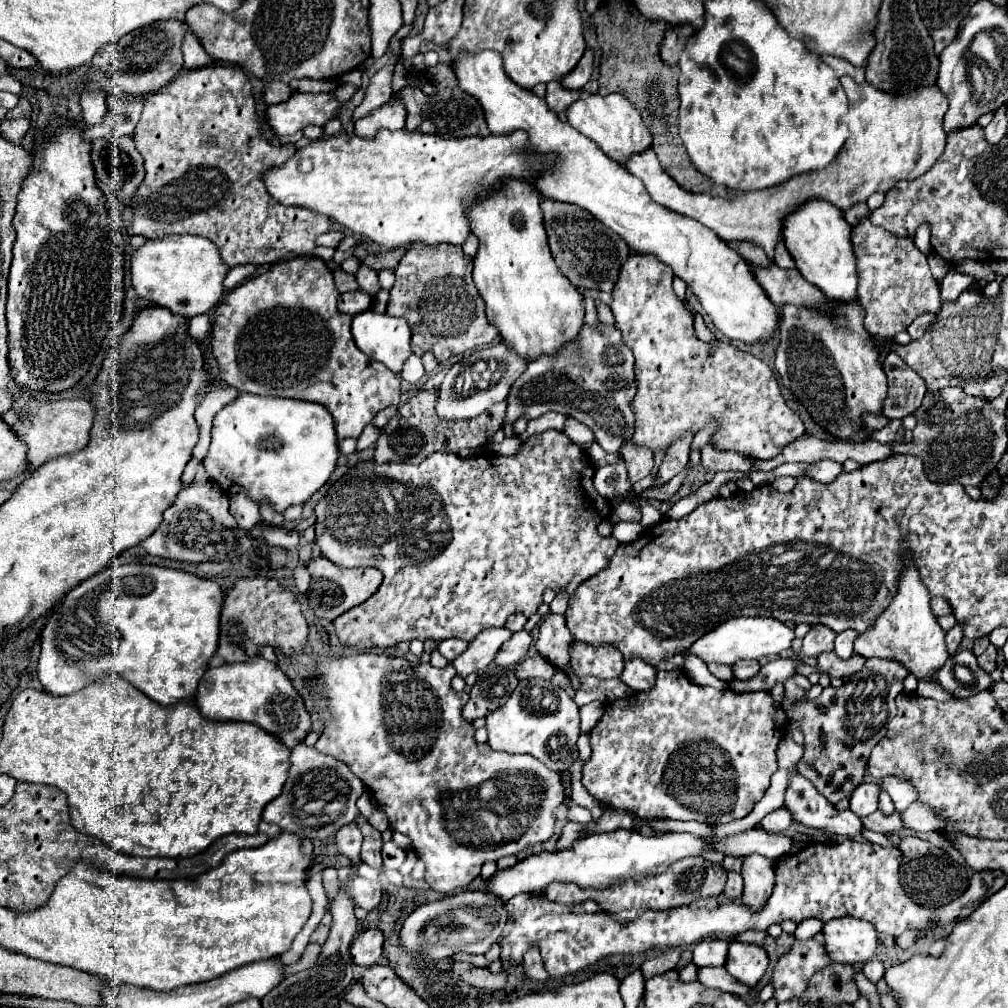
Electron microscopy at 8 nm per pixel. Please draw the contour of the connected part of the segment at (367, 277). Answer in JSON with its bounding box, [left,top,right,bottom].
[355,266,381,296]

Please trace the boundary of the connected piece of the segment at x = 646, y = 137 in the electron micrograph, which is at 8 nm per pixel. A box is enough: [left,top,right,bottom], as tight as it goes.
[567,92,651,162]

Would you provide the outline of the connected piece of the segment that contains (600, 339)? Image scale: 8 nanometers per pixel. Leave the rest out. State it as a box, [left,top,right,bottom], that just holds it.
[501,324,633,452]

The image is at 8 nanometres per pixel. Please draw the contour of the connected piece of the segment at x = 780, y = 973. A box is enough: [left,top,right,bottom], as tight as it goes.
[769,940,829,1002]

